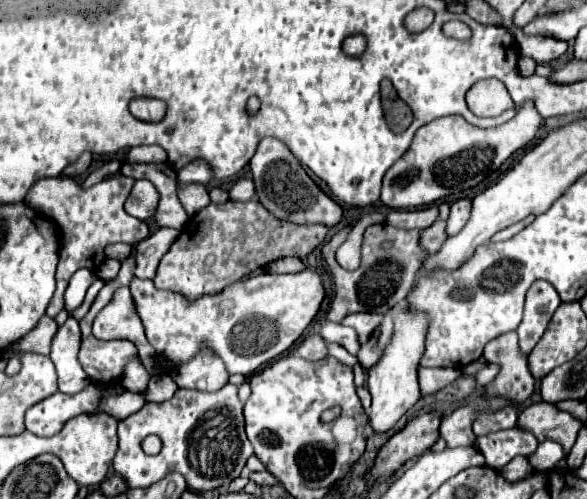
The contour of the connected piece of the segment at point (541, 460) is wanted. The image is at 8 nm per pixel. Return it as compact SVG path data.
M544 440L538 446L536 456L530 458L530 462L532 462L532 466L536 470L552 470L558 464L558 460L562 460L566 456L564 452L566 450L564 450L564 446L560 442L556 442L556 440Z

